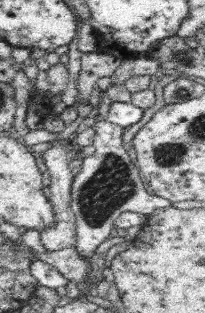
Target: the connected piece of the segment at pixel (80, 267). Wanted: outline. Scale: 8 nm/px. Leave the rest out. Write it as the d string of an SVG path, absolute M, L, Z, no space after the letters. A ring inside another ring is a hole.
M74 246L54 250L54 252L33 252L32 257L57 268L65 279L78 285L84 282L89 270L89 262L80 255Z

